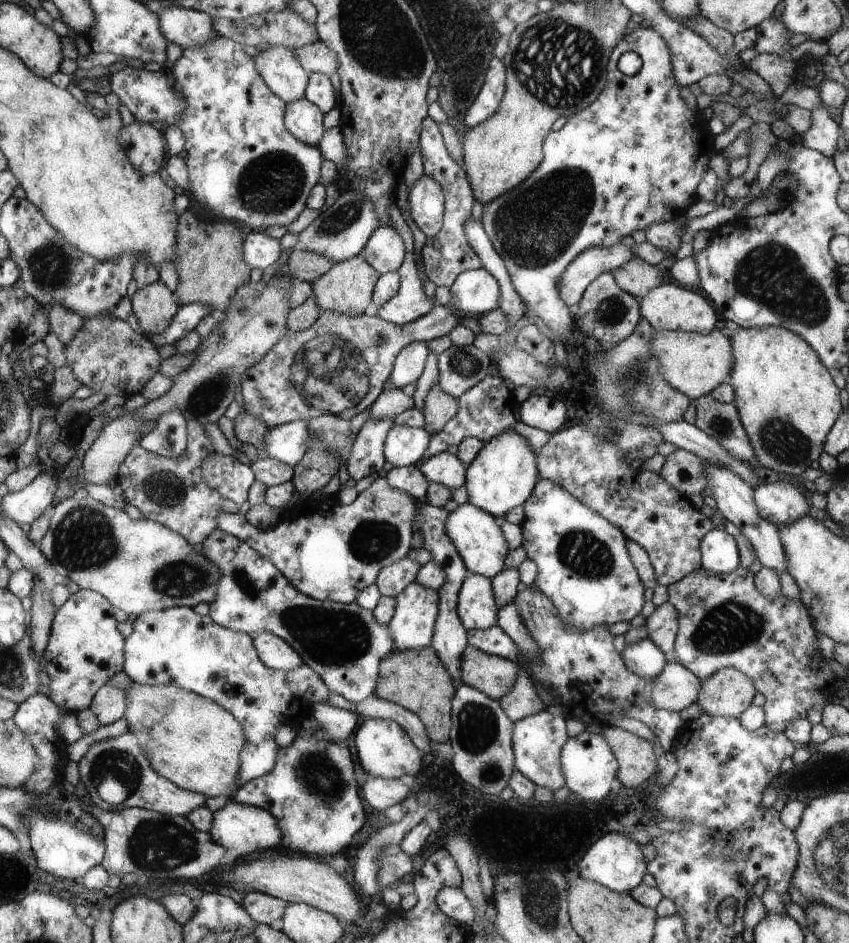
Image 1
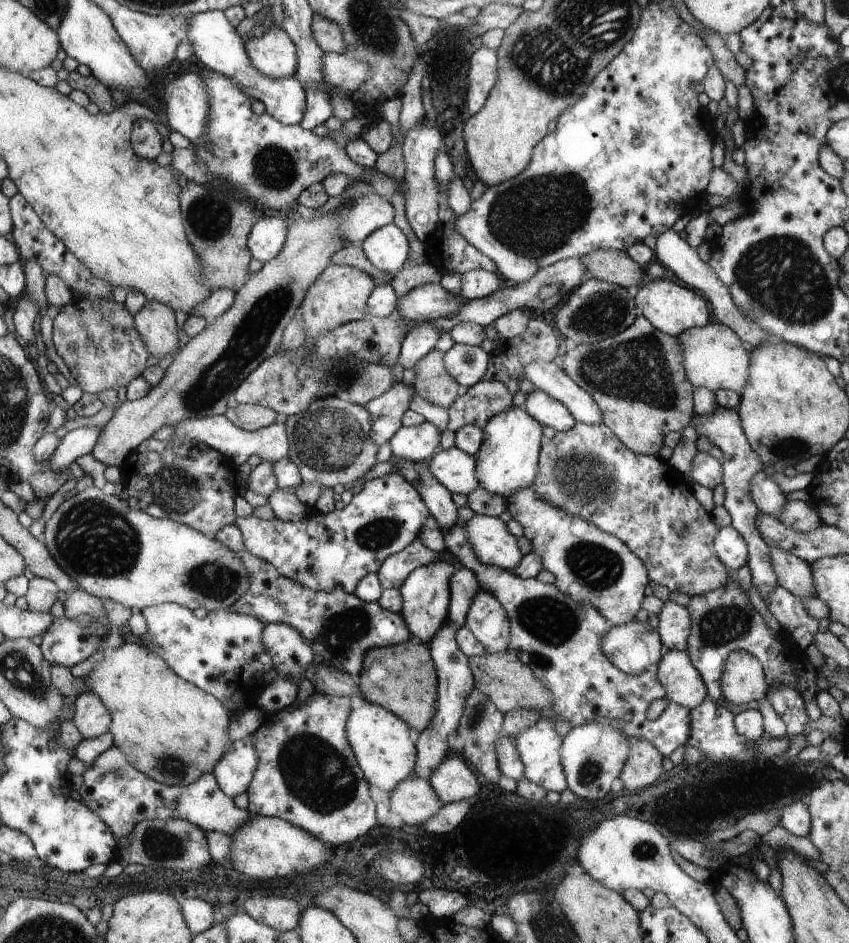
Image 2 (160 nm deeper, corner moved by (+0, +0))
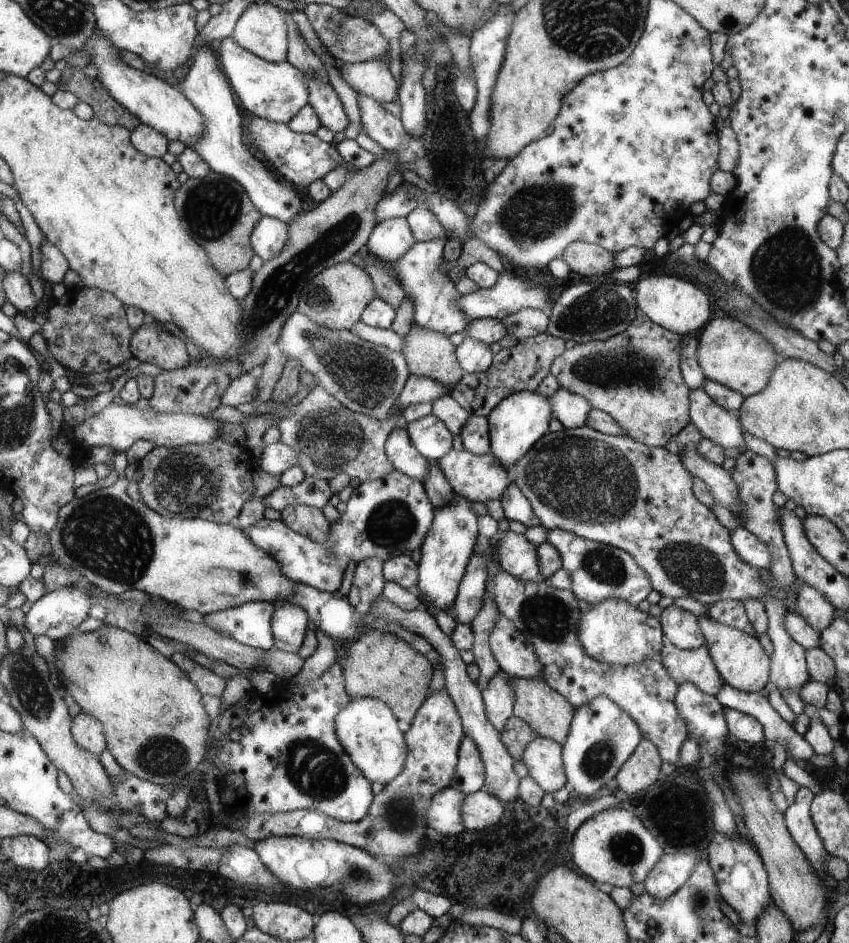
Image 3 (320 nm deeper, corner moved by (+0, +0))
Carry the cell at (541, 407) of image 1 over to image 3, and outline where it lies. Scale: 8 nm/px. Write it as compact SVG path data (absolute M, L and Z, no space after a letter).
M561 387L556 394L548 398L552 406L553 418L557 418L564 429L583 427L590 420L593 405L589 399L572 394Z

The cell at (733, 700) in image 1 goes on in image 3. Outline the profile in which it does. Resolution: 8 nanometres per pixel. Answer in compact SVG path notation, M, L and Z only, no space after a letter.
M701 614L698 617L698 625L700 625L700 631L704 635L713 662L724 679L724 684L729 684L731 687L749 693L760 691L765 686L770 686L772 658L766 654L756 636L746 634L745 631L718 622L705 614Z

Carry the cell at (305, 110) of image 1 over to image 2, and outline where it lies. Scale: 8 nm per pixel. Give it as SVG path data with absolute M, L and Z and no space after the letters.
M222 11L195 13L190 21L189 40L193 46L194 57L202 66L232 79L242 91L263 107L269 115L286 125L298 125L304 120L308 97L305 87L296 77L273 79L253 65L245 49L241 34L232 27Z

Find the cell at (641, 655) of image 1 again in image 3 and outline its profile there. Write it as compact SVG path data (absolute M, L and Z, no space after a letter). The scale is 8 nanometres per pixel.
M610 599L596 603L581 604L582 614L578 638L587 654L598 662L607 665L638 665L644 660L652 659L660 652L664 640L658 618L652 618L650 613L642 612L638 606L623 601Z

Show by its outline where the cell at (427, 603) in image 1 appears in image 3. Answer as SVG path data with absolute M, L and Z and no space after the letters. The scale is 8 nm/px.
M454 493L453 496L455 499L452 499L449 505L442 505L440 508L436 507L436 516L433 518L433 528L429 530L429 536L426 537L426 540L422 543L422 550L421 550L421 561L418 565L419 568L419 575L417 580L417 588L416 588L416 594L419 596L419 599L421 600L422 608L424 610L427 610L425 607L423 607L423 599L426 599L428 602L432 602L438 610L446 611L446 609L453 604L454 599L456 598L456 594L458 592L458 589L461 586L461 582L464 580L466 569L468 568L469 561L472 560L473 553L476 550L476 544L478 543L479 537L481 537L478 534L478 515L474 513L474 510L470 507L472 504L472 501L469 498L466 498L464 495Z

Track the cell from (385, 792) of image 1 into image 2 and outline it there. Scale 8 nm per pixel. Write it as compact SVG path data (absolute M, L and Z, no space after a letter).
M411 776L400 781L396 788L388 793L389 809L399 814L413 830L443 807L443 802L429 780L414 779Z

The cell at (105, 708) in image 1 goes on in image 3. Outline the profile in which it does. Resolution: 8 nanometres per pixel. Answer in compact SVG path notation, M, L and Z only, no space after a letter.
M81 712L72 719L71 731L74 742L82 750L86 749L90 754L96 755L98 757L107 749L107 740L105 739L103 726L97 718Z

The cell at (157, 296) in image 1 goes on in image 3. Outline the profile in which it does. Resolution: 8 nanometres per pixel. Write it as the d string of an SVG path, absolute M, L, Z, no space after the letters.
M150 321L131 336L131 354L141 362L160 366L164 371L186 366L191 360L186 352L186 344L164 331L164 324Z

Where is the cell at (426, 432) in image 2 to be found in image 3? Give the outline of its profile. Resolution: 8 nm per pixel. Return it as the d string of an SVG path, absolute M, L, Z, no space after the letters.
M433 413L419 418L417 421L409 422L405 427L412 444L428 461L430 459L441 459L453 449L453 431Z

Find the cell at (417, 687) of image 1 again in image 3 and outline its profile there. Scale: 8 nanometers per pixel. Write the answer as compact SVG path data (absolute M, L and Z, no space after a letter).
M366 631L364 636L354 641L353 644L344 646L340 655L340 659L343 660L341 663L345 677L345 689L352 700L366 697L381 700L390 708L394 707L394 714L397 714L404 724L409 725L413 721L422 702L427 699L428 685L432 679L433 667L425 655L410 646L405 639L399 639L394 633L383 633L382 631Z

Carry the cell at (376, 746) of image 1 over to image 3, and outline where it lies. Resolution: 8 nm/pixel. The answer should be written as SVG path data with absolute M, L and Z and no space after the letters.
M370 697L350 701L350 704L337 714L336 733L358 770L361 770L371 783L378 781L385 785L404 769L408 754L407 742L404 742L405 734L398 728L398 720L385 702Z

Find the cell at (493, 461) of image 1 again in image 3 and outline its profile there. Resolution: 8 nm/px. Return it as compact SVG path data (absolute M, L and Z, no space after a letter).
M518 391L501 400L488 414L490 453L498 457L507 468L516 465L548 430L548 423L553 418L549 398L538 391Z

